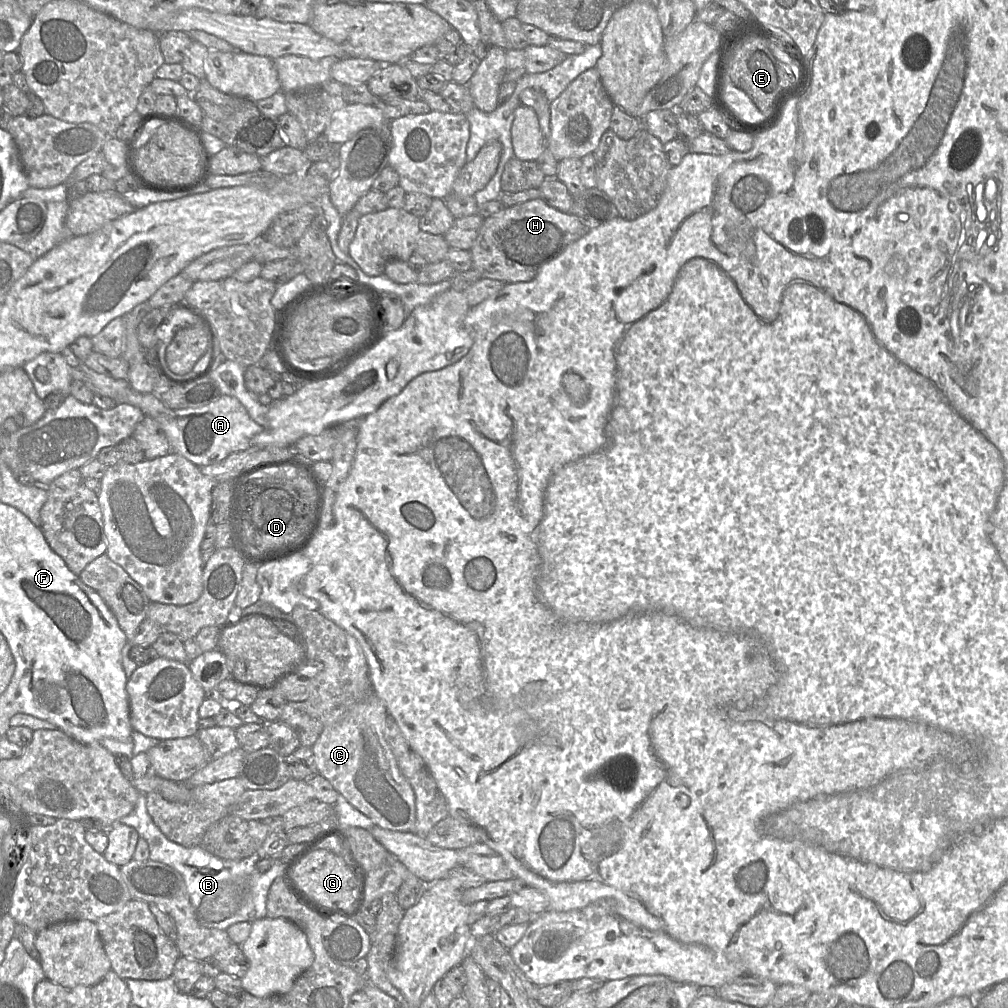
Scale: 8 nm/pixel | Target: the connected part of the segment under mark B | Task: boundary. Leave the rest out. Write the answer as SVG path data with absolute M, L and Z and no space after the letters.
M141 793L133 811L122 817L118 823L133 827L140 838L147 841L150 860L171 866L181 874L200 925L226 931L237 922L252 923L266 917L268 892L275 878L279 876L283 863L273 862L267 871L259 871L257 862L261 858L271 857L261 853L261 847L249 857L227 860L210 854L201 846L184 847L172 842L154 823L147 811L146 794Z

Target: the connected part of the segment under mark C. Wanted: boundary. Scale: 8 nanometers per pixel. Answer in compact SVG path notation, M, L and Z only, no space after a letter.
M373 693L359 702L339 722L323 728L313 744L318 773L324 776L353 807L381 828L413 832L416 800L413 788L401 773L384 736L385 704Z

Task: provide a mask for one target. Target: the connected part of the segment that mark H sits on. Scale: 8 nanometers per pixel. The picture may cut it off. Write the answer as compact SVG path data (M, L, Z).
M542 198L505 207L484 219L470 249L472 269L478 271L482 278L505 283L531 281L546 262L587 232L588 228L577 216L552 207Z

